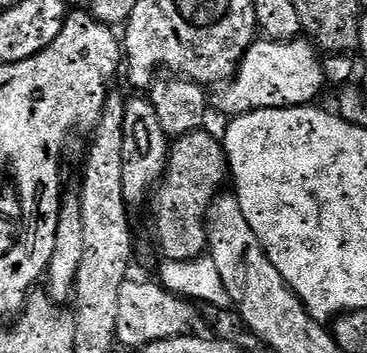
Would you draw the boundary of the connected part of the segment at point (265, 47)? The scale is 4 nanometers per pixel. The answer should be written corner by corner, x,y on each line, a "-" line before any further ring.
260,39
243,55
233,79
218,89
219,97
213,104
224,112
224,117
240,116
262,108
298,108
310,105
328,83
323,72
321,53
312,41

